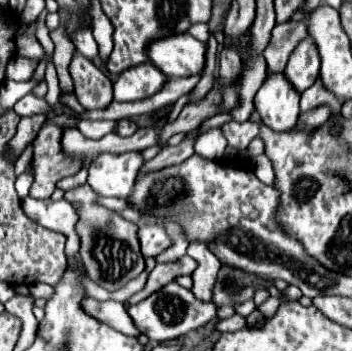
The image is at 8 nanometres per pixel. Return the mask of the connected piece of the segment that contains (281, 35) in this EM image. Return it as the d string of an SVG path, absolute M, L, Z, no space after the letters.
M299 20L295 26L275 26L271 32L271 42L265 48L267 70L283 70L289 54L305 36L307 36L305 20Z

